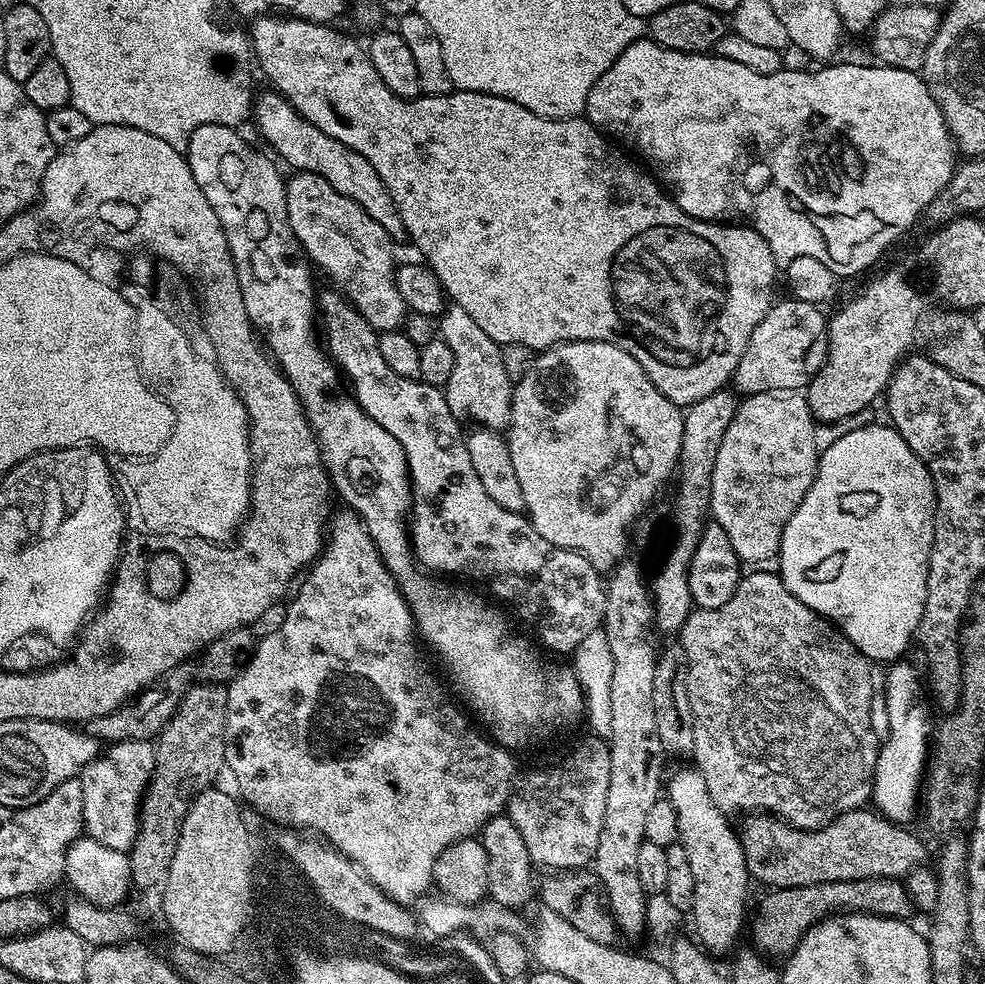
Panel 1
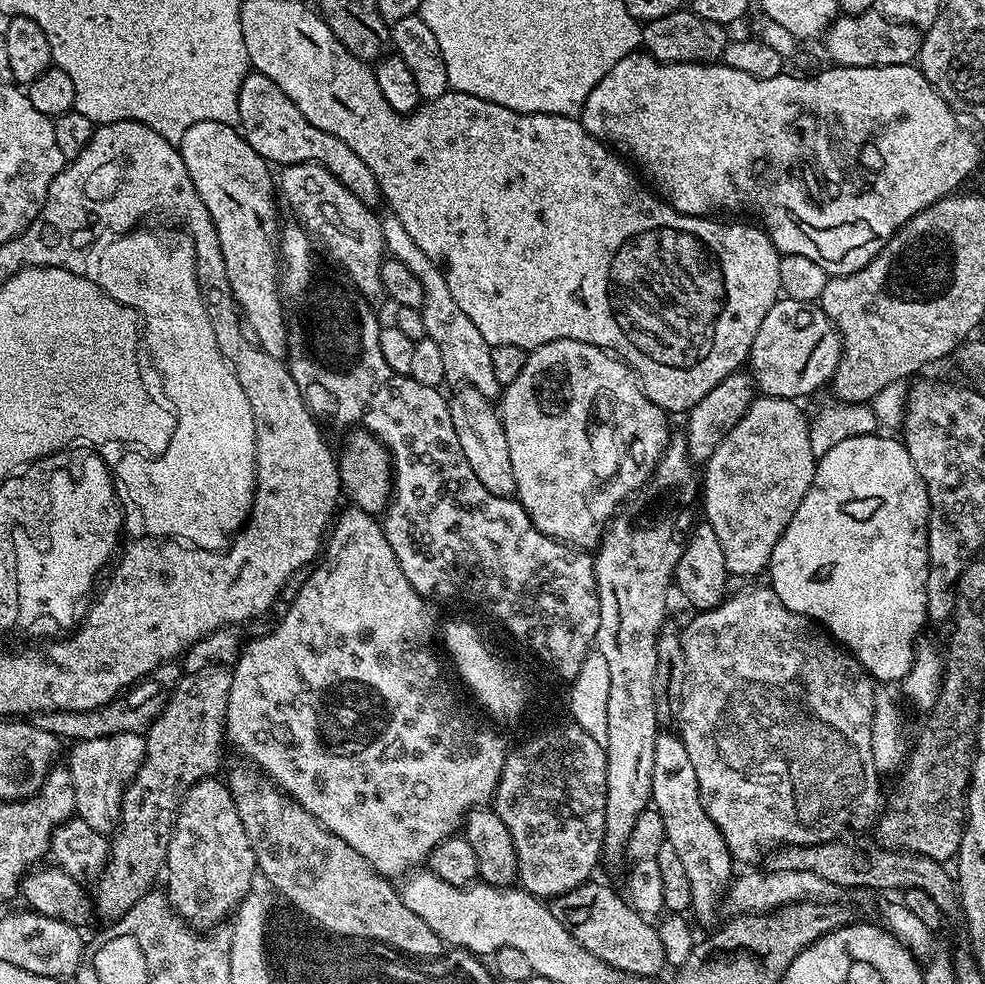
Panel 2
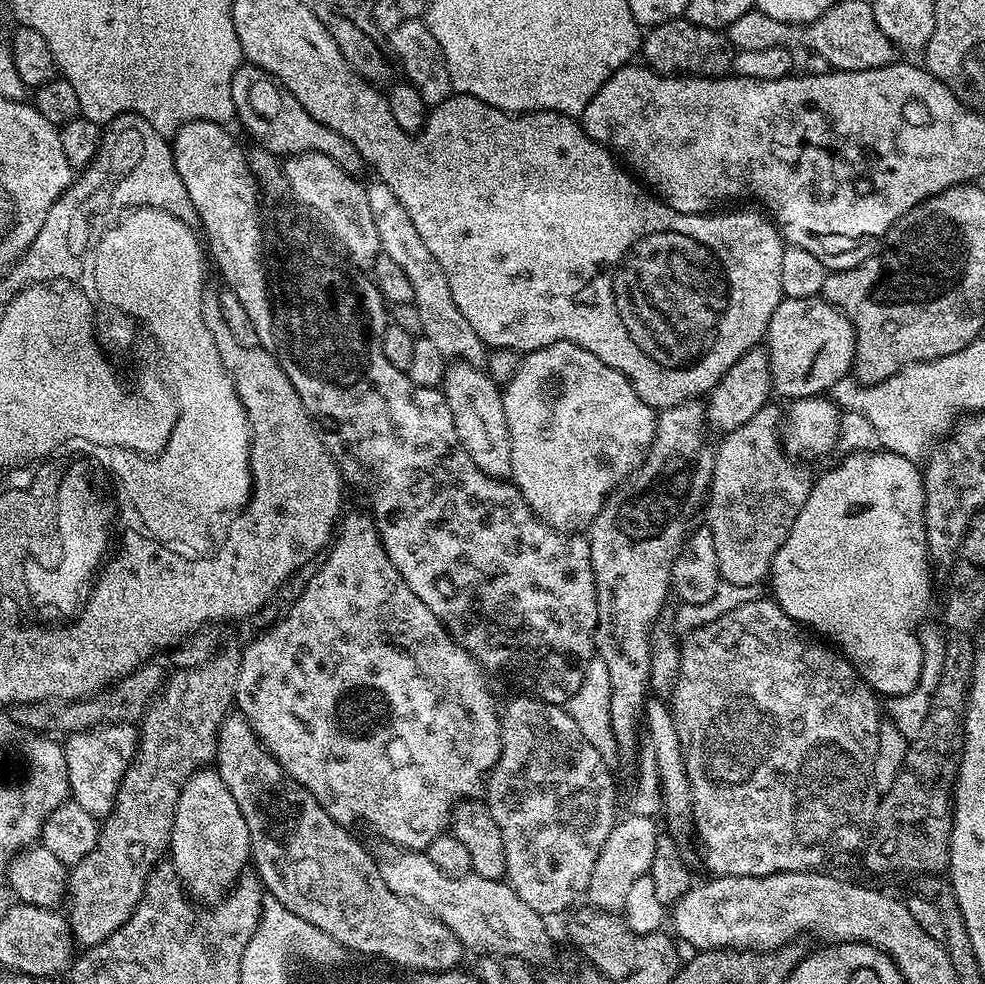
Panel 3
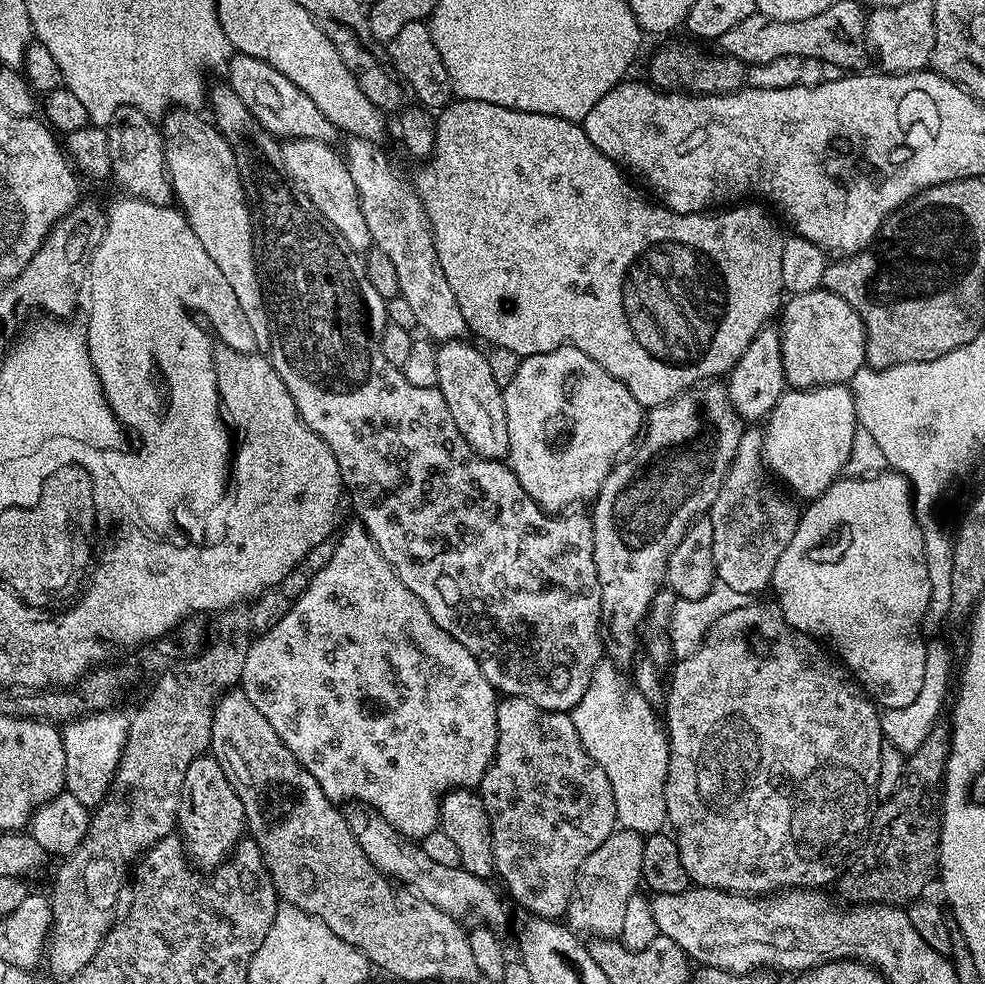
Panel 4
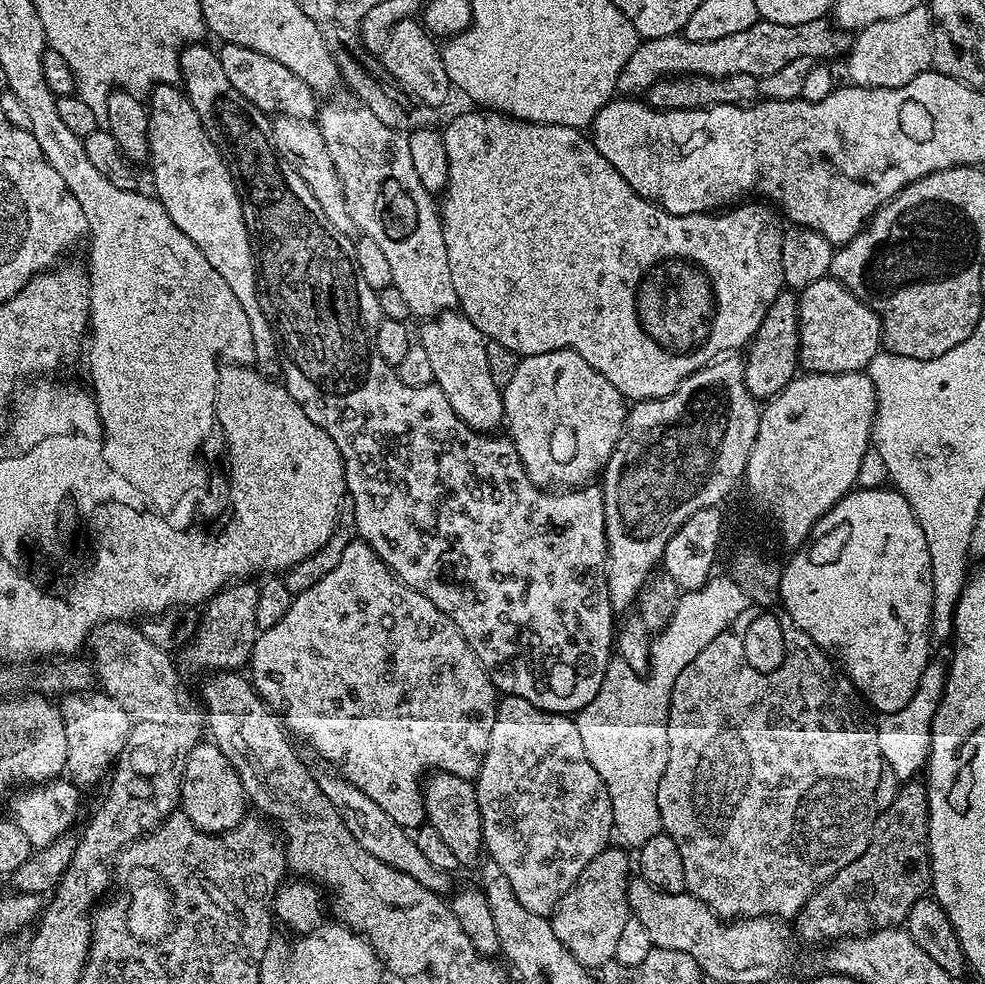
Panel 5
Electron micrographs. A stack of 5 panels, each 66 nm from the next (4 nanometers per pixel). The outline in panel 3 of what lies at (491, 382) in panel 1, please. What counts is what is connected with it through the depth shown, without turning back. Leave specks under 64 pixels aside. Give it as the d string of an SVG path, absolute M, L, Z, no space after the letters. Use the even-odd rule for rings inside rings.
M379 182L367 185L368 201L370 202L370 214L374 218L374 226L378 226L380 235L380 251L385 256L394 258L398 266L402 266L406 278L410 278L410 287L414 290L412 303L415 304L422 322L422 335L430 338L434 346L446 358L459 358L467 360L470 364L483 365L486 360L486 345L474 334L470 322L462 315L462 310L454 306L454 298L450 294L450 282L446 282L446 274L442 274L442 266L426 250L426 242L414 230L414 222L410 222L410 214L394 198L394 190L390 186Z

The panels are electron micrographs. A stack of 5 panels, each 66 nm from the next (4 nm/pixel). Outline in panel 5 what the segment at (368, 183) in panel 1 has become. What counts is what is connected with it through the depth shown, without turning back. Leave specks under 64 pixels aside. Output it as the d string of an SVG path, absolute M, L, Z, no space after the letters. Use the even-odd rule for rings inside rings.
M221 43L219 47L218 55L226 78L234 85L234 90L238 90L242 98L258 106L258 110L309 121L317 115L317 93L313 92L310 86L306 86L306 82L302 82L298 74L286 70L282 62L274 62L274 58L266 58L266 54L258 54L258 50L246 50L246 46Z

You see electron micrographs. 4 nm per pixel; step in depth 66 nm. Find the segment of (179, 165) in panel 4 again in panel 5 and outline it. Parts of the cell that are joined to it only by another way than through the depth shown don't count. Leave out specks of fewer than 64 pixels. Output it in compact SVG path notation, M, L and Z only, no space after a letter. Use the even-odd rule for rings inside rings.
M158 84L146 100L148 110L148 160L152 164L154 195L166 214L206 254L206 262L218 270L226 286L246 310L254 338L255 363L273 363L276 336L260 305L260 282L256 271L256 256L246 230L240 205L240 195L232 181L223 154L210 142L210 134L198 118L198 110L183 90L175 85Z

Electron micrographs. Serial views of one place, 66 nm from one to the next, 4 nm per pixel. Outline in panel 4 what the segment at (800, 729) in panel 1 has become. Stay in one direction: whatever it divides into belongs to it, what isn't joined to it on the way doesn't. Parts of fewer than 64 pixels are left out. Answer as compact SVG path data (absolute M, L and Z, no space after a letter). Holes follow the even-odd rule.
M749 602L738 610L730 610L730 614L722 614L722 618L718 618L718 622L714 622L714 626L704 636L698 650L675 661L671 669L672 680L670 676L666 684L666 699L662 709L668 738L668 777L664 797L668 824L674 833L678 854L682 854L682 866L686 866L686 874L693 885L757 898L790 888L819 889L828 886L824 884L830 883L832 879L833 883L845 865L861 851L860 843L863 840L865 843L869 835L874 805L878 800L876 787L880 755L886 741L884 731L880 729L880 712L873 697L861 688L860 681L843 663L837 662L831 655L828 657L823 650L813 637L790 626L775 603Z

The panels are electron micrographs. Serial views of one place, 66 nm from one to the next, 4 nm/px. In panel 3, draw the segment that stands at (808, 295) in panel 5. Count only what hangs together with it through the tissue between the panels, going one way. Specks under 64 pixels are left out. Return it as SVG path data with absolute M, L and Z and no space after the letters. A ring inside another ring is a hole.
M819 295L806 298L790 297L780 301L770 318L766 351L775 395L785 396L785 401L788 402L804 400L808 396L827 393L838 381L845 379L852 372L852 363L856 357L856 335L847 316Z

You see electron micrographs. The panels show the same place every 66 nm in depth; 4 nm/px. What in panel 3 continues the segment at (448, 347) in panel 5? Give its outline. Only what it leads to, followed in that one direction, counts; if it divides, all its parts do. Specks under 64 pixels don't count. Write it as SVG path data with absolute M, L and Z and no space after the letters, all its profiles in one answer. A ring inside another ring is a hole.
M457 359L444 371L442 391L446 406L450 406L450 418L454 418L454 430L474 466L488 476L508 478L512 475L510 458L510 426L506 426L506 410L501 389L483 367Z

